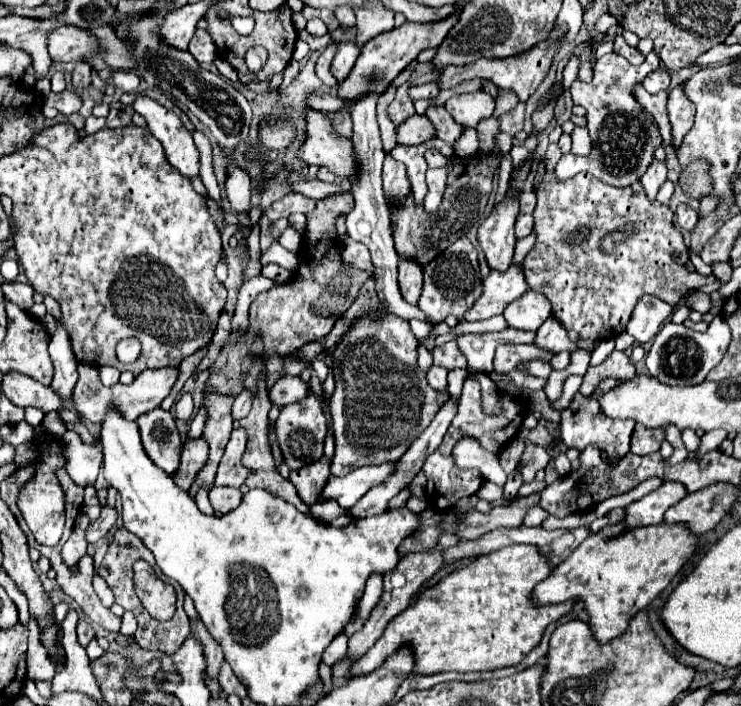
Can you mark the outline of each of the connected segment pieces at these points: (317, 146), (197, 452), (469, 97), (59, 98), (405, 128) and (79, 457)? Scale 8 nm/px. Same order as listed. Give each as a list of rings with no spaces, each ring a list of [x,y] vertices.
[[[306,111],[306,139],[296,151],[296,155],[308,165],[328,167],[342,179],[354,179],[356,175],[352,141],[336,135],[330,119],[322,111]]]
[[[204,437],[198,439],[188,439],[184,443],[184,451],[182,451],[182,461],[180,461],[180,469],[174,475],[174,483],[182,489],[188,491],[198,475],[198,471],[204,467],[208,459],[208,443]]]
[[[484,91],[454,95],[446,103],[446,111],[462,127],[476,127],[482,119],[492,117],[492,113],[494,113],[494,99],[488,93],[484,93]]]
[[[64,89],[62,93],[50,93],[46,97],[46,105],[56,107],[62,115],[72,115],[72,113],[80,111],[82,99],[72,89]]]
[[[412,115],[396,129],[396,141],[402,145],[418,145],[434,137],[434,127],[426,115]]]
[[[66,431],[62,435],[62,445],[66,449],[66,471],[72,477],[72,481],[80,487],[94,485],[102,465],[100,439],[88,445],[74,431]]]

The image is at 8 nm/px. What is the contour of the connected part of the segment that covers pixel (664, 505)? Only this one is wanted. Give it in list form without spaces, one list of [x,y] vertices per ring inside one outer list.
[[[662,483],[658,489],[652,493],[644,495],[642,499],[630,503],[626,507],[626,515],[622,519],[624,527],[644,527],[644,525],[658,525],[662,523],[662,517],[668,507],[678,503],[680,499],[686,497],[686,489],[682,483]]]

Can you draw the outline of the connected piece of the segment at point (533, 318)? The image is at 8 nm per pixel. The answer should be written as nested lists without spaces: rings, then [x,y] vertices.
[[[526,291],[522,297],[512,301],[504,311],[508,327],[519,330],[536,331],[551,315],[550,302],[534,291]]]

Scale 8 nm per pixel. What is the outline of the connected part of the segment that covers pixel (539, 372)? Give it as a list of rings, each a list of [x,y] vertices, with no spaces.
[[[534,359],[534,361],[528,361],[528,363],[520,363],[520,365],[518,365],[518,371],[528,373],[528,375],[534,375],[534,377],[542,377],[542,379],[546,379],[546,377],[550,375],[552,367],[550,367],[548,361]]]

